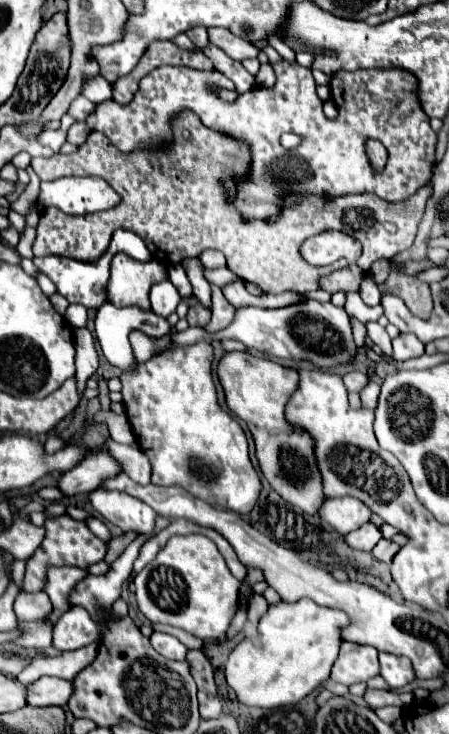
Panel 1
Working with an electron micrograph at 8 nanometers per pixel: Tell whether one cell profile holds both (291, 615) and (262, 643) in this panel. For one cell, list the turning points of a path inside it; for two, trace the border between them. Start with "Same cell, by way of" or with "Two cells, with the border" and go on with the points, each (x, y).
Same cell, by way of (271, 623)

